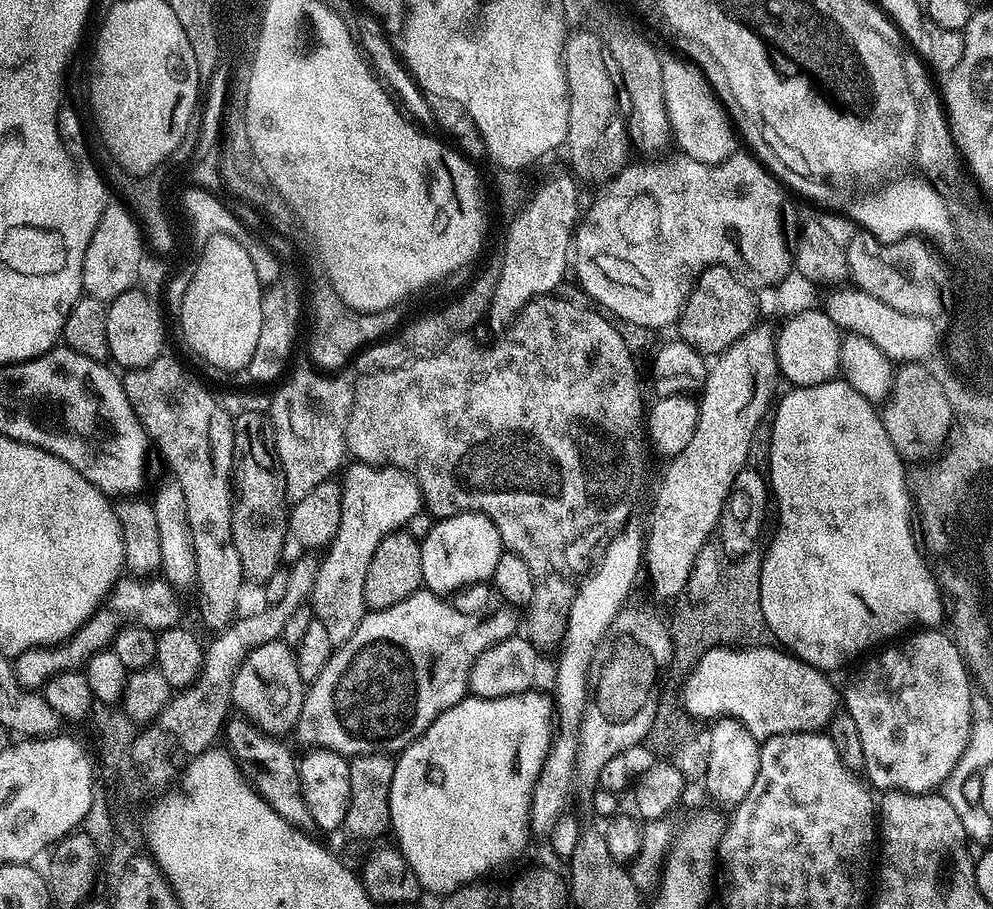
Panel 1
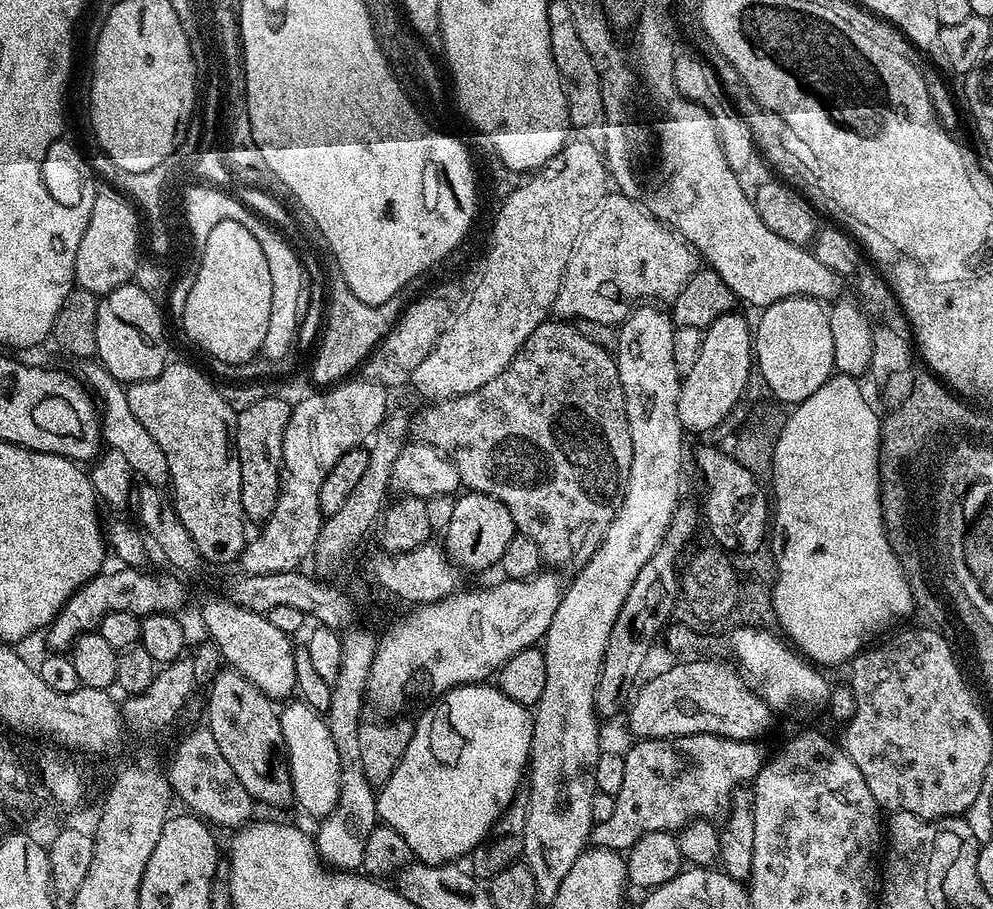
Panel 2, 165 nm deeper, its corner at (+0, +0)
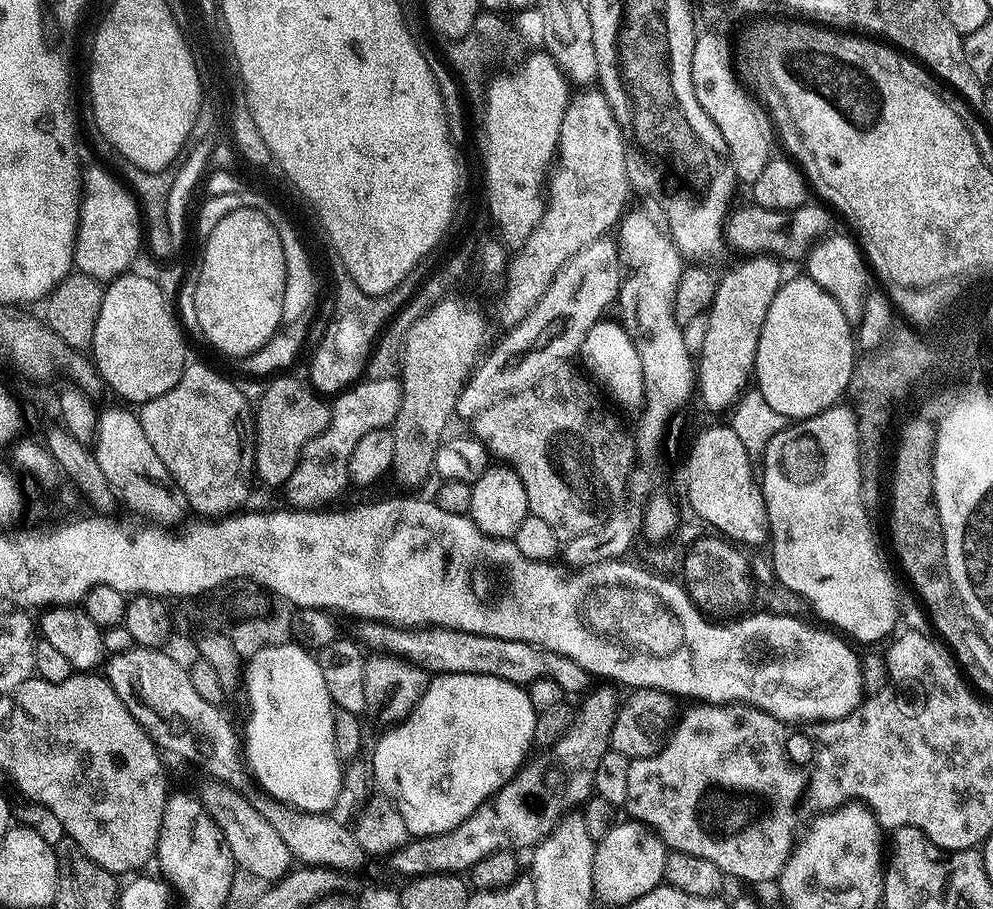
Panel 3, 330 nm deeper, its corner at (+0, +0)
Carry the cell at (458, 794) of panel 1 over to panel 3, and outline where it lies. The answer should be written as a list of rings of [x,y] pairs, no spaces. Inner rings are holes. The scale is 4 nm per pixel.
[[[486,674],[433,675],[420,695],[420,701],[405,720],[393,724],[376,744],[370,759],[370,776],[381,793],[402,814],[409,837],[437,836],[454,830],[482,802],[507,784],[525,763],[528,748],[533,747],[536,707],[519,684]]]

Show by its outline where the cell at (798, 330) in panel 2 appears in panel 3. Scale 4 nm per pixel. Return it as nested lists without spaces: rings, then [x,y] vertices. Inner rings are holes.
[[[807,274],[785,279],[770,302],[758,338],[754,384],[762,398],[789,421],[810,418],[841,403],[857,359],[853,325],[834,298]]]

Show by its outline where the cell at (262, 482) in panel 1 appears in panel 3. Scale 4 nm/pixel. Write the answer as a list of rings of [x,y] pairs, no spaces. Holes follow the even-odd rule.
[[[280,374],[273,379],[271,383],[267,385],[267,388],[265,390],[265,393],[262,394],[260,400],[255,405],[254,408],[254,416],[256,412],[256,476],[258,479],[261,480],[264,484],[269,484],[270,487],[279,489],[281,486],[288,483],[288,479],[290,478],[290,474],[294,472],[294,466],[296,465],[296,462],[298,458],[300,457],[300,454],[302,450],[307,446],[309,440],[312,439],[313,436],[316,435],[316,433],[321,432],[324,427],[328,424],[328,417],[330,415],[330,404],[327,399],[323,395],[317,394],[307,383],[304,384],[300,380],[295,380],[294,377],[288,376],[290,374]]]

